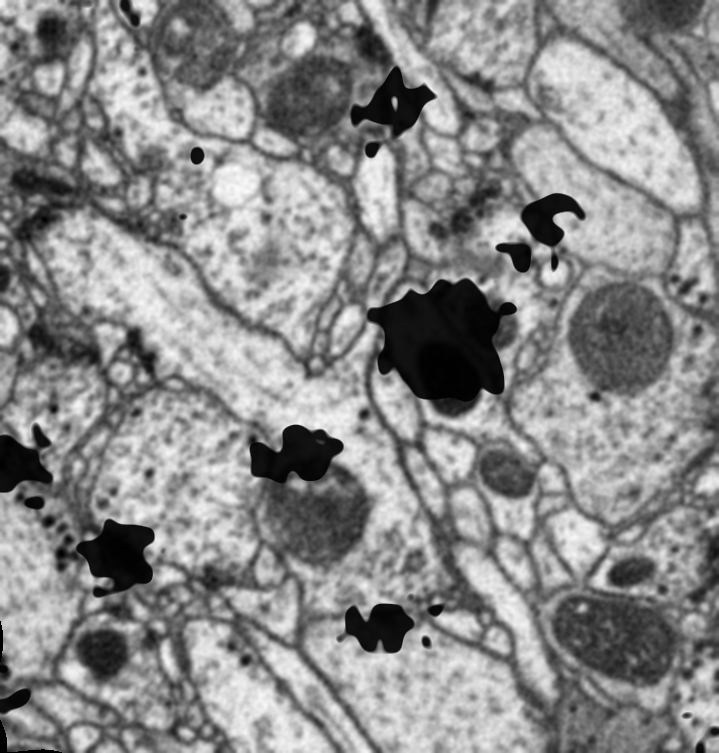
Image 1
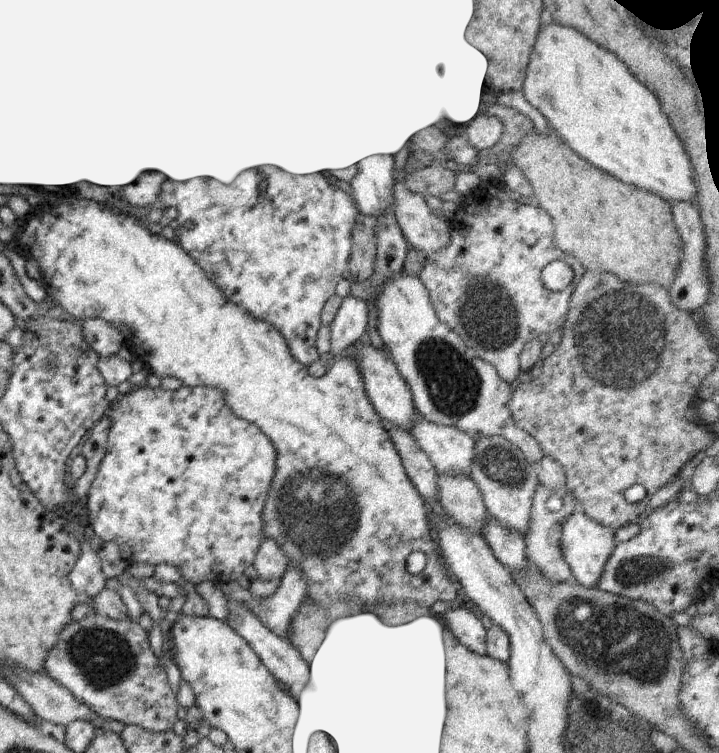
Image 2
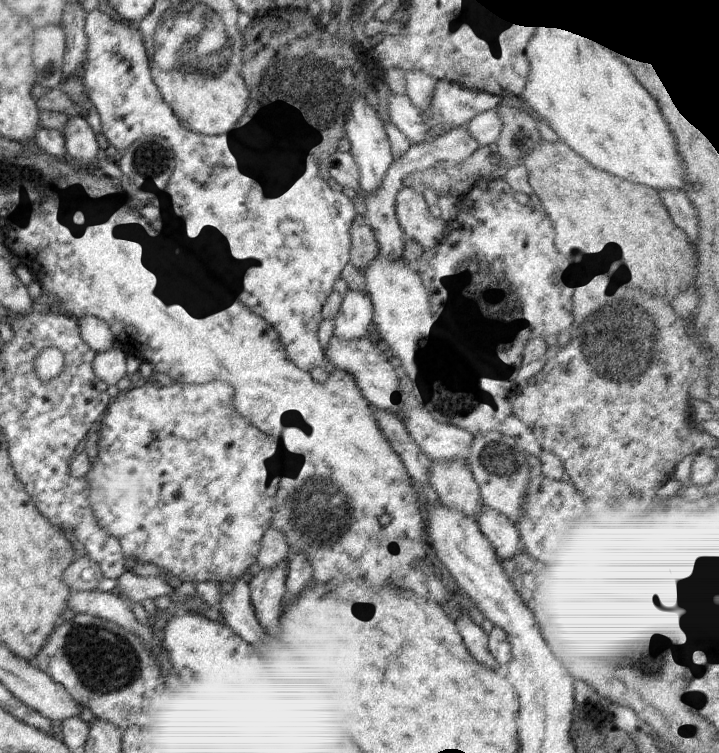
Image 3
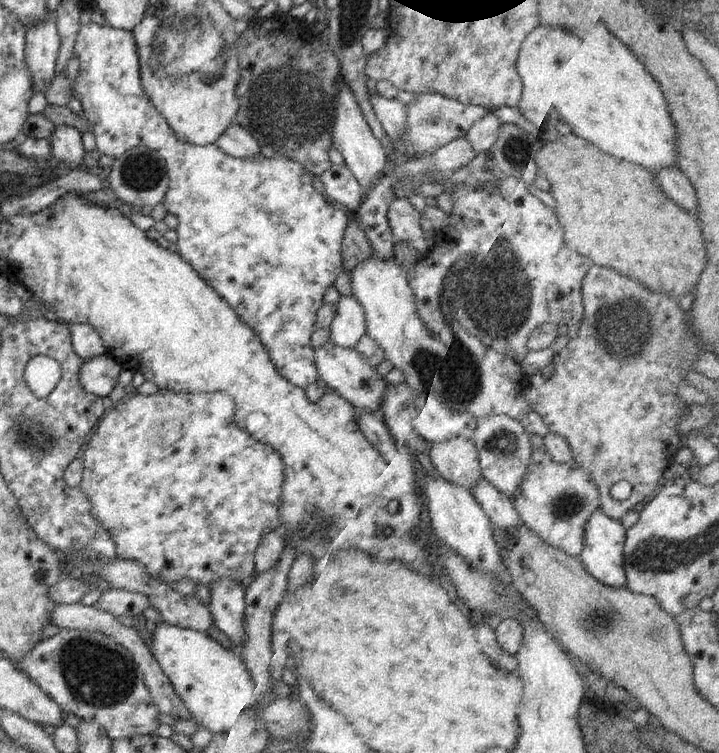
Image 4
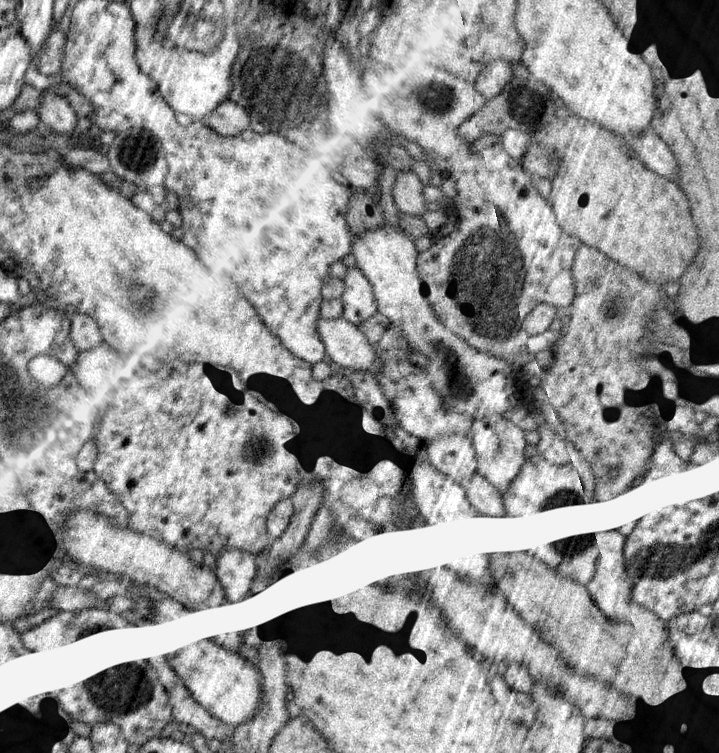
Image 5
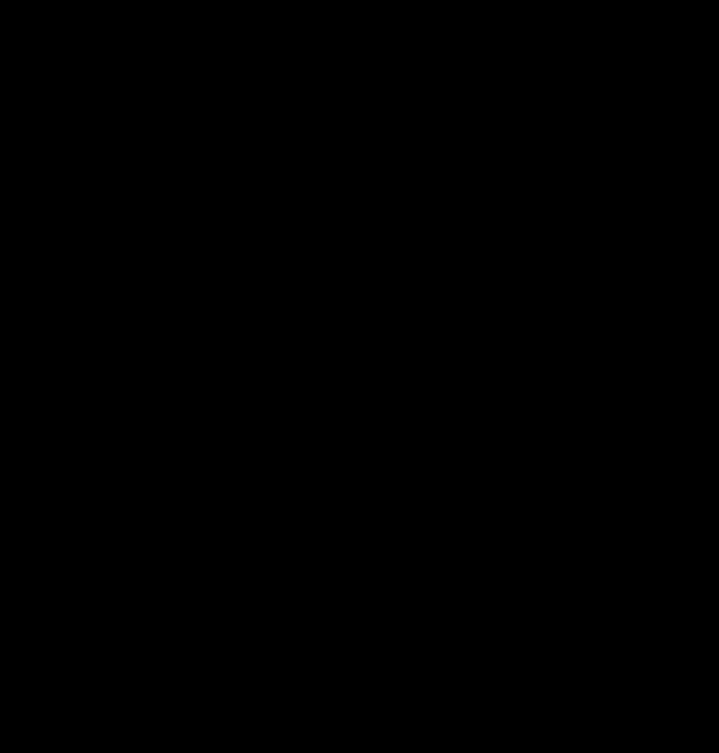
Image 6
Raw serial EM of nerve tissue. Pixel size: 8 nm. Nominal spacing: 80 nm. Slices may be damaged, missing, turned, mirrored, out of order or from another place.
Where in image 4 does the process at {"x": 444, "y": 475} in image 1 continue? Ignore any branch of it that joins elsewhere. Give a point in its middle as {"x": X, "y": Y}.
{"x": 430, "y": 419}

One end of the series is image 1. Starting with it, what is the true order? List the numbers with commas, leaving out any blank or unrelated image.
1, 2, 3, 4, 5

